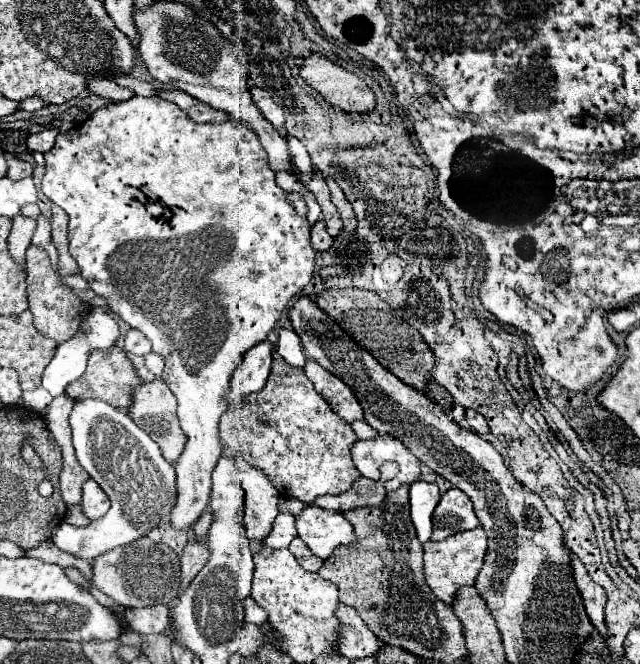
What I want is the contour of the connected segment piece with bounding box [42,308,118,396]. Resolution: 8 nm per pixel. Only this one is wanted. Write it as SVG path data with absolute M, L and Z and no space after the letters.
M92 308L92 312L82 322L82 328L76 332L76 336L56 348L56 356L52 358L52 362L48 364L48 368L42 374L42 388L46 388L52 396L64 394L66 386L86 370L86 362L88 362L90 352L98 350L98 348L110 348L116 344L116 340L118 340L116 320L110 314L106 314L104 308Z

